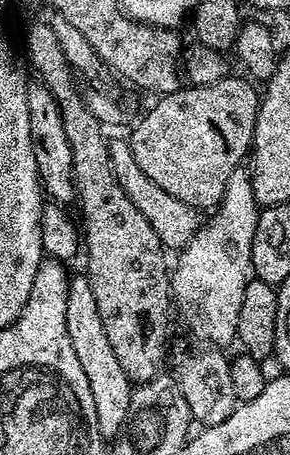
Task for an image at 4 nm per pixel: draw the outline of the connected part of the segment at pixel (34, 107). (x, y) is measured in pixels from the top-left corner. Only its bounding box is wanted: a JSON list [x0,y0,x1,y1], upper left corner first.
[25,80,77,206]

